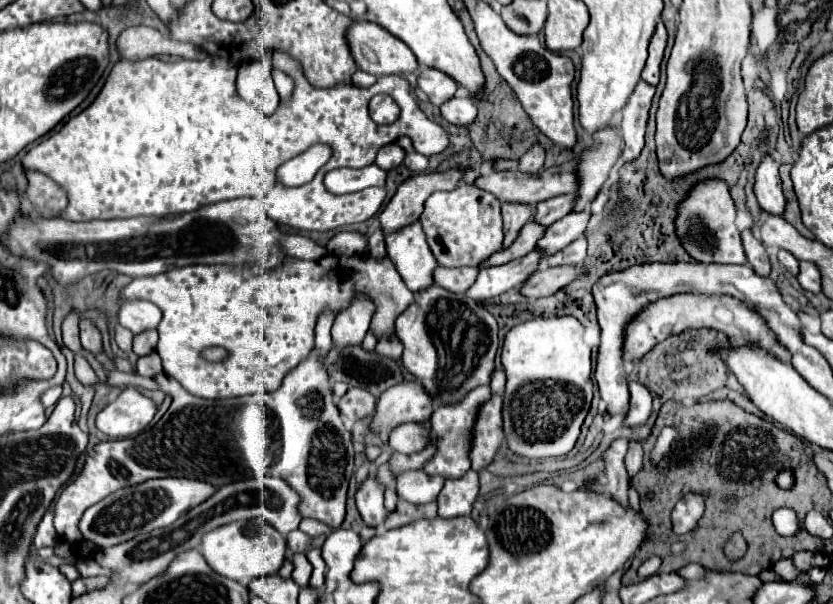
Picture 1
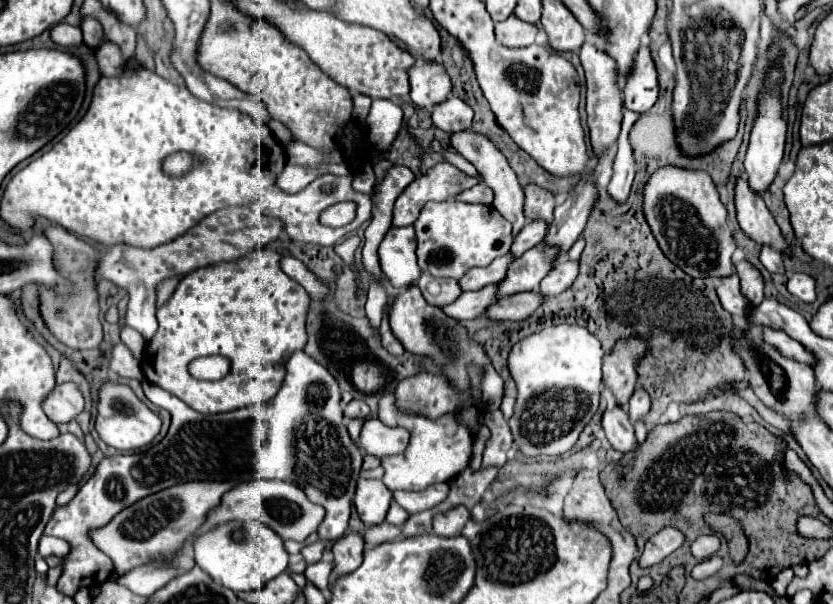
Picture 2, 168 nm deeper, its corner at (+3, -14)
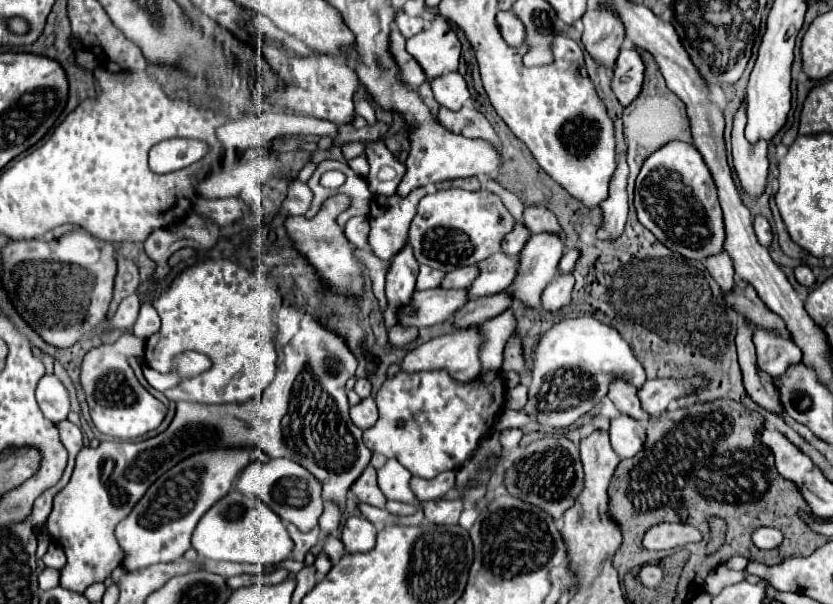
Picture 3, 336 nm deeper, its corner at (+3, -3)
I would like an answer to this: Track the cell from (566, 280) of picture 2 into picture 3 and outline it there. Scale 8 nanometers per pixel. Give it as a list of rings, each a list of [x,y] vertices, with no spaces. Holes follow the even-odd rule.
[[[556,275],[556,279],[544,289],[542,293],[542,307],[546,311],[560,311],[572,301],[572,285],[574,277],[572,275]]]

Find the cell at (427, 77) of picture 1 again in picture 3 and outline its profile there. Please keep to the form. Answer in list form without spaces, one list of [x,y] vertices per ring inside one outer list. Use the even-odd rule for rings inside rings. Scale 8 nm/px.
[[[436,15],[430,27],[408,39],[406,49],[422,65],[428,79],[458,69],[460,39],[446,17]]]

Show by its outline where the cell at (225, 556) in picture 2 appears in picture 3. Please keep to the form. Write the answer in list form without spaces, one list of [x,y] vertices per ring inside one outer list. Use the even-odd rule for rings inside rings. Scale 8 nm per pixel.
[[[236,489],[222,497],[204,517],[198,521],[192,533],[192,547],[198,551],[200,559],[214,561],[236,561],[236,563],[256,563],[256,565],[272,565],[290,557],[292,539],[272,509],[264,505],[256,497],[248,497]]]

